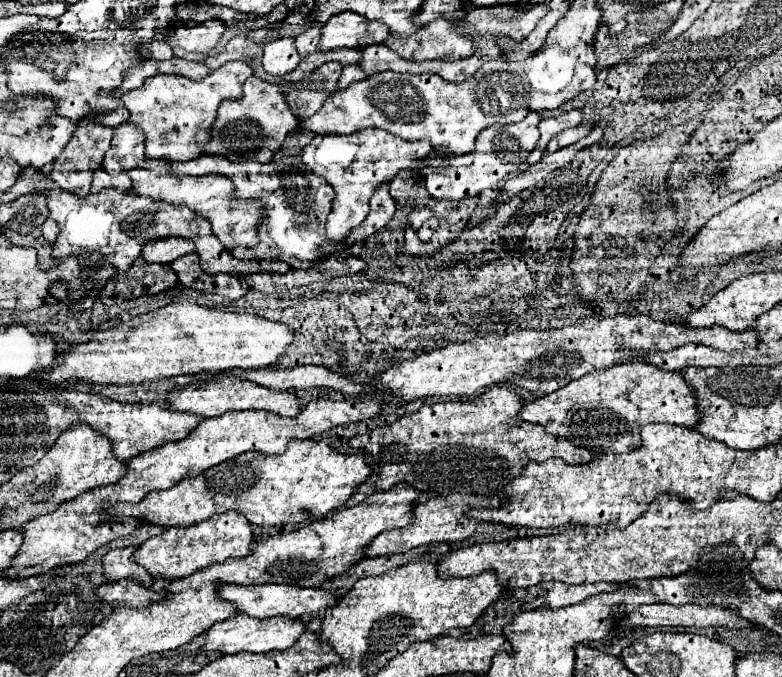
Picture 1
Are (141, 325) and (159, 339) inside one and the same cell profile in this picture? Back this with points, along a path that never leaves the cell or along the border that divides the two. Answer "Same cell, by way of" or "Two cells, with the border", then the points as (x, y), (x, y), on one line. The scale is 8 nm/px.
Same cell, by way of (150, 333)

